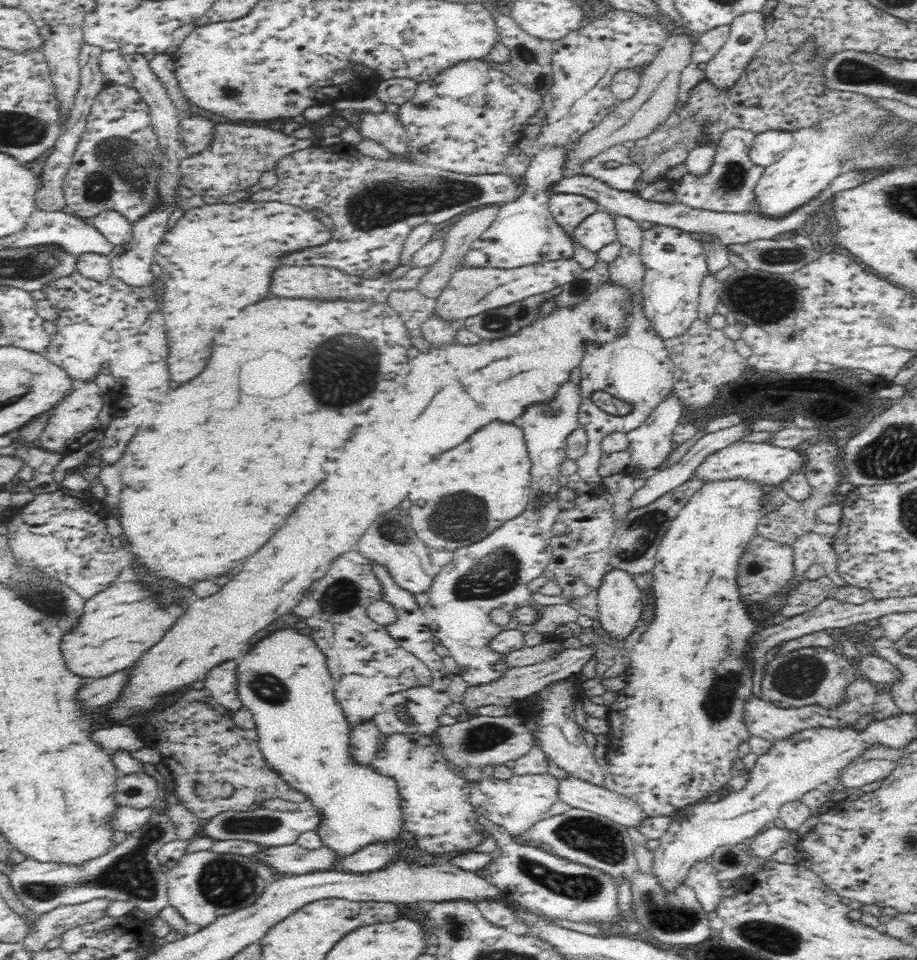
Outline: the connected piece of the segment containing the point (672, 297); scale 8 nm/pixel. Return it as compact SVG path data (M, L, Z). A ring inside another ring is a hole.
M654 225L643 231L641 260L646 270L642 306L652 328L661 338L666 338L665 341L686 333L698 318L700 286L709 273L704 245L698 236L676 228Z

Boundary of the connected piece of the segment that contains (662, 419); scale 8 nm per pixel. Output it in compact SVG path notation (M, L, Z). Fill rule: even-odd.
M670 393L656 408L650 413L650 416L636 428L626 432L628 437L629 449L631 450L631 466L638 473L637 479L646 480L649 476L643 476L645 470L660 470L660 465L664 464L670 456L676 443L672 441L672 432L680 424L680 418L684 414L682 401L676 393Z

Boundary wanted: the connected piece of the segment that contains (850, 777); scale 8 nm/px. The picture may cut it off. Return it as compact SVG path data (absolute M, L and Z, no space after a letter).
M870 759L850 763L842 770L840 778L843 784L850 788L860 788L870 782L886 778L894 770L894 761L886 759Z

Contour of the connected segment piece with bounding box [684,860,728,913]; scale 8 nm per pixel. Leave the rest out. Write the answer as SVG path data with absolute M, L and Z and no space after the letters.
M709 860L696 862L690 868L684 882L693 888L698 902L708 913L716 910L721 898L728 891L727 886L718 880L714 867Z

